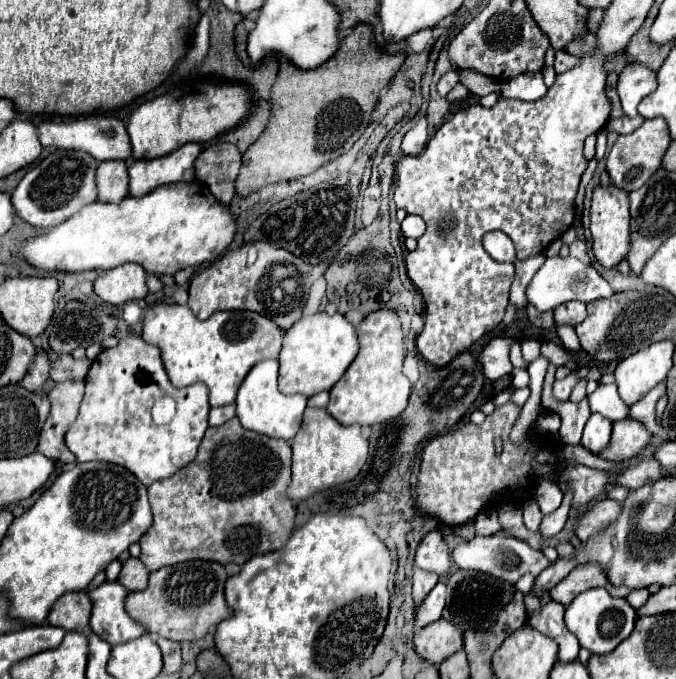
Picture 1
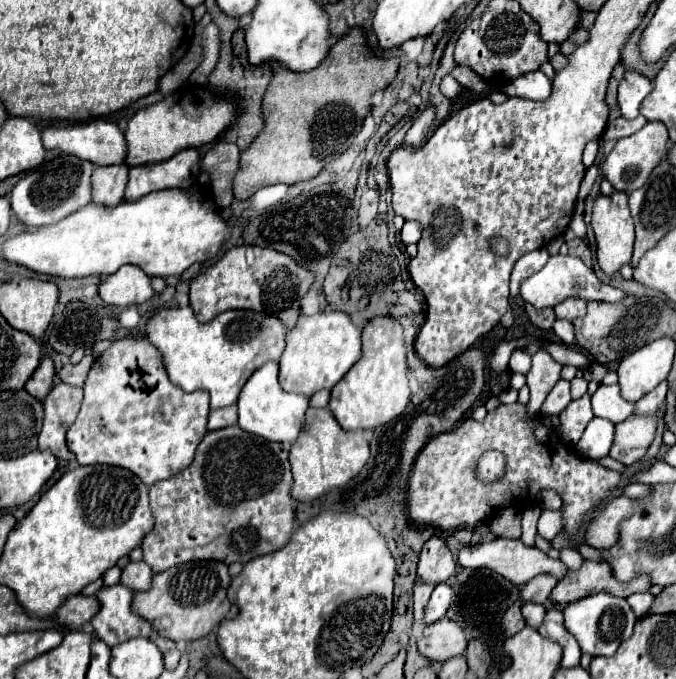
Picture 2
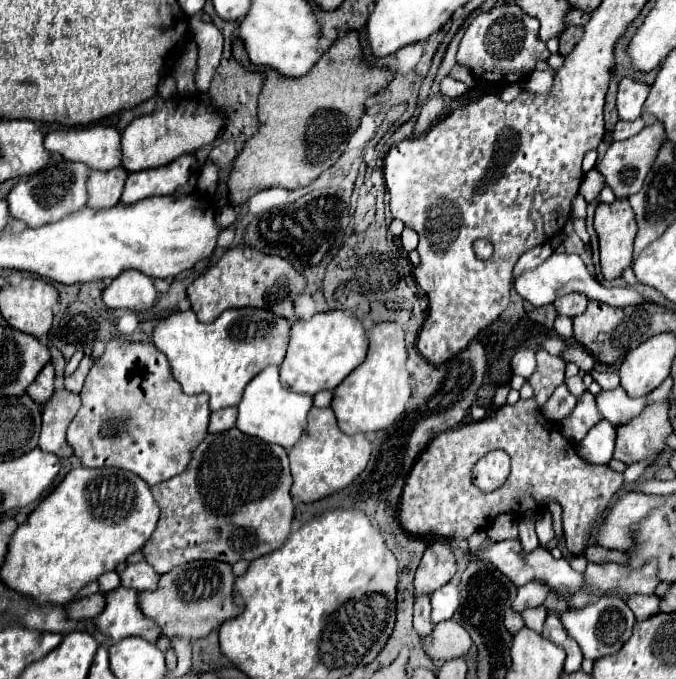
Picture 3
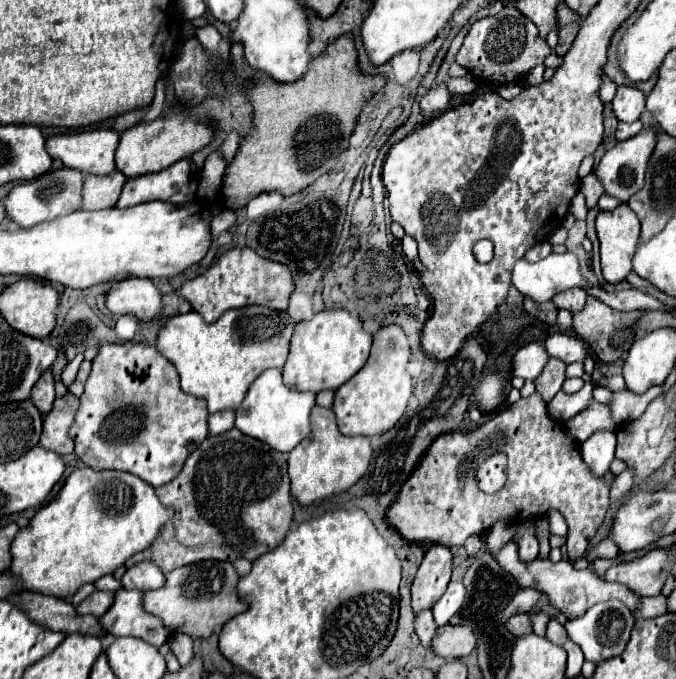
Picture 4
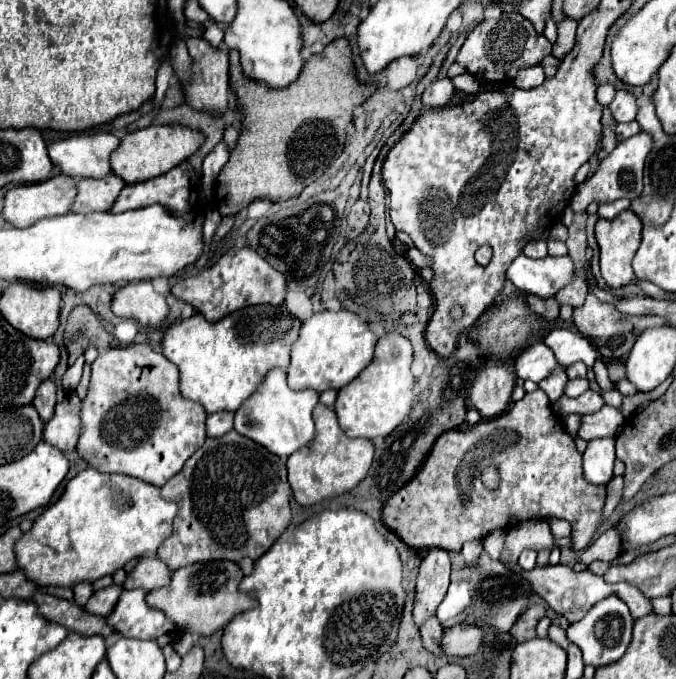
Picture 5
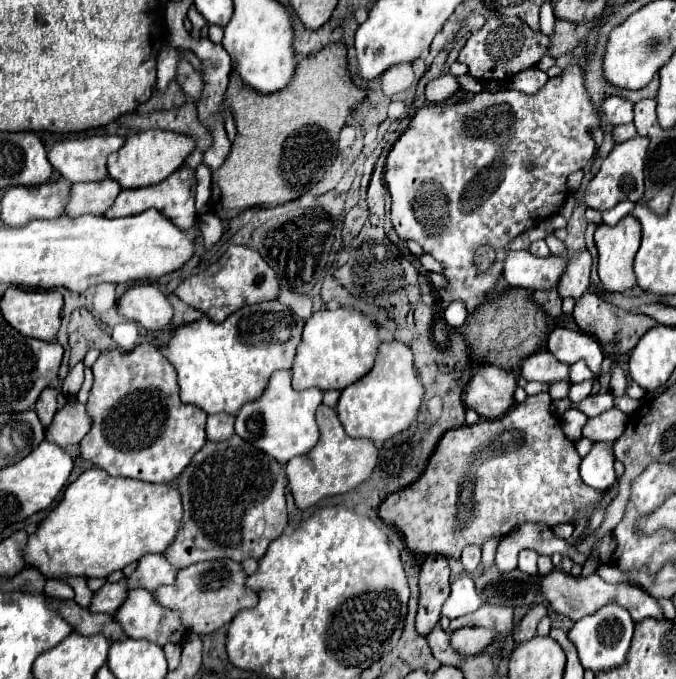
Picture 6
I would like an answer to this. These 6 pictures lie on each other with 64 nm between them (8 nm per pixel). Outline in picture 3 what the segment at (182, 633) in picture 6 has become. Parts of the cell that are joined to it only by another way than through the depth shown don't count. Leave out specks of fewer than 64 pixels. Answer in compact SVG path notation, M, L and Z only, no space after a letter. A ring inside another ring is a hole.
M124 586L116 592L108 592L108 608L94 618L94 624L104 636L112 638L112 642L126 636L140 636L150 644L156 644L164 634L152 618L142 614L136 596L136 590Z

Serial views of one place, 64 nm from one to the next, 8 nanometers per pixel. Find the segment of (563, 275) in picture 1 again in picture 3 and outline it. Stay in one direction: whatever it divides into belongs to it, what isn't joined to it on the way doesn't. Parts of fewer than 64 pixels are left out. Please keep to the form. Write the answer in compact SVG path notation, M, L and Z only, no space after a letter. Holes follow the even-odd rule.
M554 252L544 264L518 274L516 280L514 280L514 288L532 306L552 304L558 296L564 296L564 294L570 294L570 292L580 292L580 294L584 294L590 300L598 300L598 302L604 302L604 304L616 306L616 308L626 308L626 306L636 306L636 304L648 302L634 288L604 288L600 282L596 282L588 274L588 270L586 270L586 266L584 266L580 256L576 256L576 254L558 254L558 252Z

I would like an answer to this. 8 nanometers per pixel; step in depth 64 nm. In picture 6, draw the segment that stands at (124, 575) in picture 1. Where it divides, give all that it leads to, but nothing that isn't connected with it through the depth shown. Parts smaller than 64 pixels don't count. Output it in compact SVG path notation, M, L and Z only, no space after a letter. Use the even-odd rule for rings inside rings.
M146 554L140 558L138 568L128 578L128 588L144 588L154 592L164 584L176 582L176 568L168 564L164 554Z

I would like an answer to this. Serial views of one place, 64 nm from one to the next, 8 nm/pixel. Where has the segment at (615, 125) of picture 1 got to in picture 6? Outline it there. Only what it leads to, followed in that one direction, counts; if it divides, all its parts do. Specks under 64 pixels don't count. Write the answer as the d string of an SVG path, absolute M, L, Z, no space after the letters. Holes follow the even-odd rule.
M630 122L630 124L622 124L622 126L616 126L616 128L612 130L612 138L614 138L616 144L626 142L626 140L630 140L630 138L634 138L634 136L636 136L636 128L634 128L632 122Z

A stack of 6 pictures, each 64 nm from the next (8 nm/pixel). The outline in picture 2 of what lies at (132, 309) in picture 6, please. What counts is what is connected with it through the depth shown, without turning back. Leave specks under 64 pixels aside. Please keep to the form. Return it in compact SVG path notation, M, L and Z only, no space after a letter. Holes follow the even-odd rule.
M124 266L116 274L106 276L98 286L98 292L106 304L120 308L144 304L154 296L150 278L136 266Z

